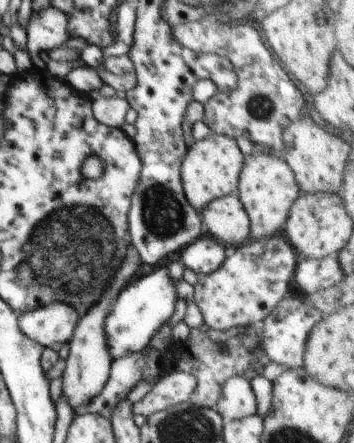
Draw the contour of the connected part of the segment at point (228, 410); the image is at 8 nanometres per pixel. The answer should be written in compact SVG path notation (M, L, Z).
M241 376L227 380L215 409L222 416L223 423L255 415L256 398L250 381Z

